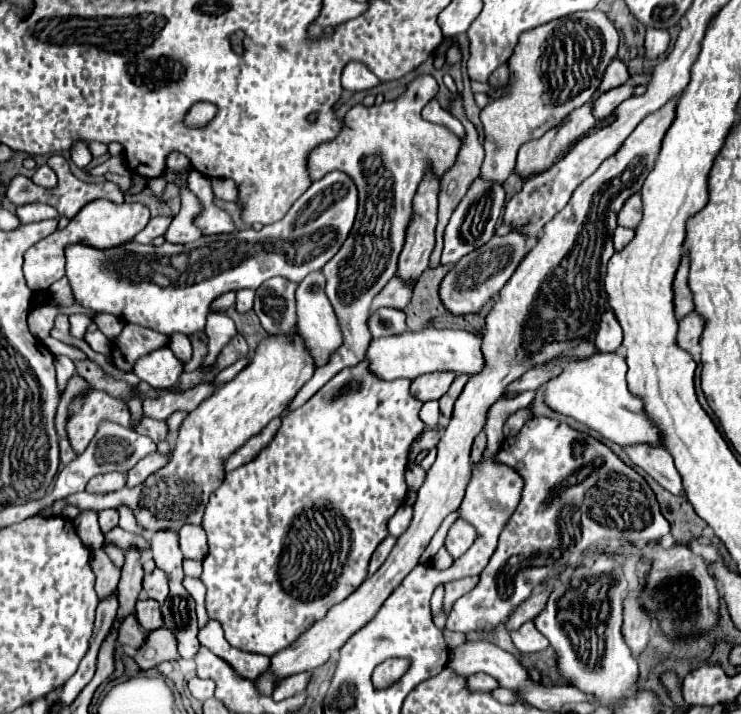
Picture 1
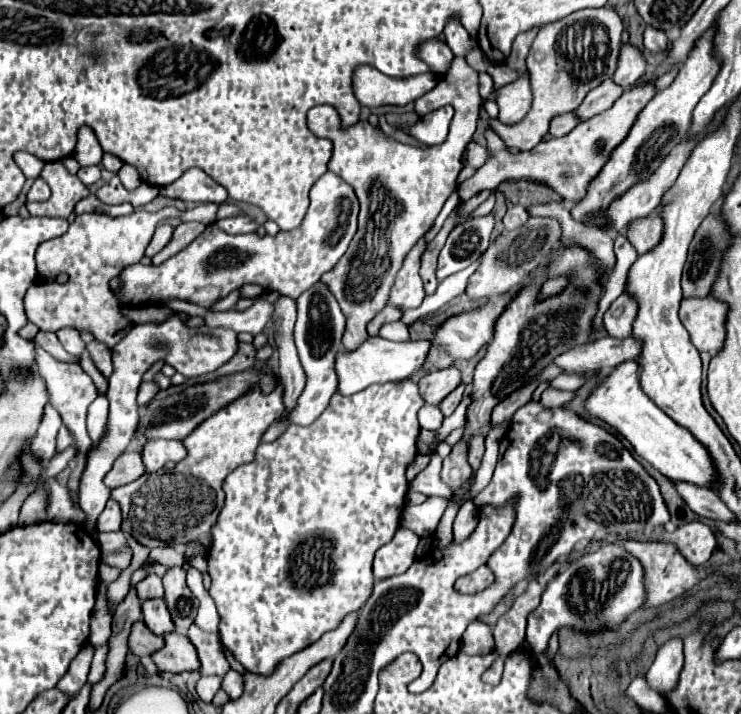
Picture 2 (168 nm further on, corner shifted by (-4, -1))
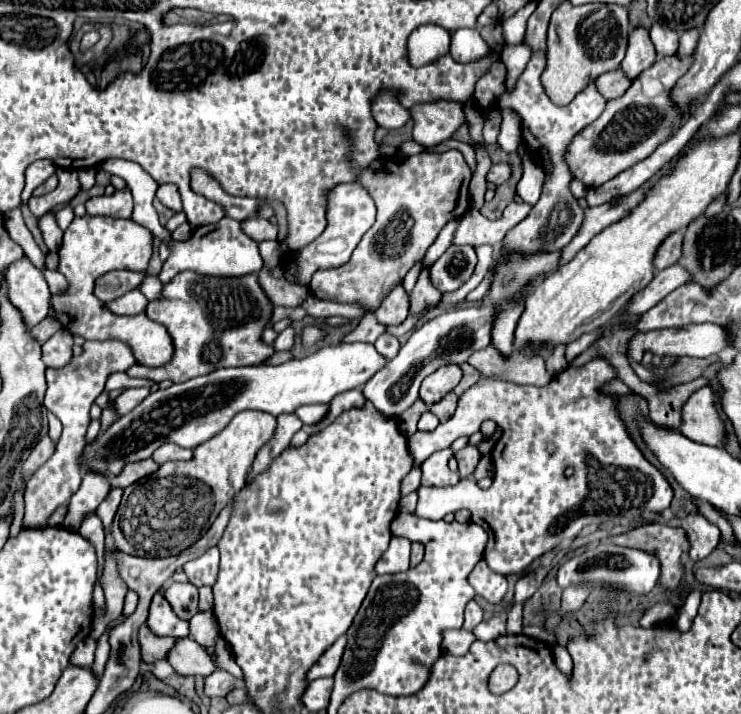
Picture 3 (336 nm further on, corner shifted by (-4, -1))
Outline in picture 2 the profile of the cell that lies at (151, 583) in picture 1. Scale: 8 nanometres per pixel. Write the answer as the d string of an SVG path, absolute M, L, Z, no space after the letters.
M149 574L145 580L141 580L137 586L137 596L139 600L149 600L149 598L163 598L163 584L157 574Z

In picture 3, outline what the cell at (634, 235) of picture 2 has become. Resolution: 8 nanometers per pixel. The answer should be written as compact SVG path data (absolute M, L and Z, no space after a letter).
M677 230L673 234L669 234L661 246L657 248L657 254L653 258L653 266L655 270L663 270L671 264L675 264L681 256L681 242L683 242L683 230Z

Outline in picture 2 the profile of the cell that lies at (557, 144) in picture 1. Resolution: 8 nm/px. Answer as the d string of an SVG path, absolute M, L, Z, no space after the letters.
M613 80L601 82L601 86L593 88L593 90L585 96L583 104L577 108L579 118L581 118L581 120L587 120L587 118L591 118L591 116L595 116L595 114L601 114L601 112L609 110L621 94L623 94L623 88L617 86Z

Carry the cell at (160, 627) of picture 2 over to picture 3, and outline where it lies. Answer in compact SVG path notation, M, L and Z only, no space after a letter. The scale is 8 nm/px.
M155 594L149 606L149 616L147 616L147 626L153 630L153 634L163 636L163 634L181 634L173 638L183 638L189 634L187 622L177 618L169 606L169 602L161 596Z

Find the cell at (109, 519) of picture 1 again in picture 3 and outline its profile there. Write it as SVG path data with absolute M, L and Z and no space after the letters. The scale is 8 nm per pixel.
M113 488L113 490L107 494L107 498L99 504L99 508L97 508L97 516L103 520L105 530L109 530L109 526L111 526L111 522L113 522L113 516L115 516L117 506L119 506L119 500L121 500L121 494L123 494L121 488Z

